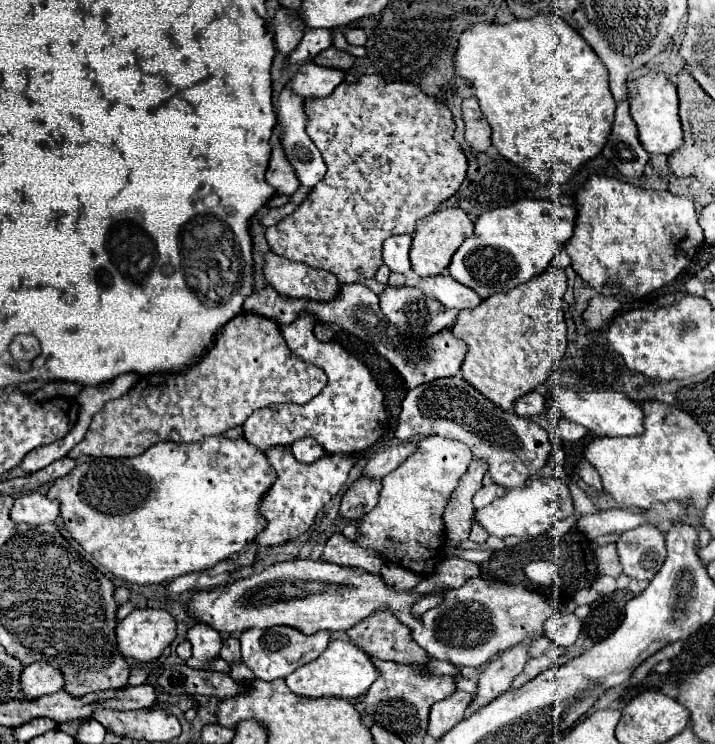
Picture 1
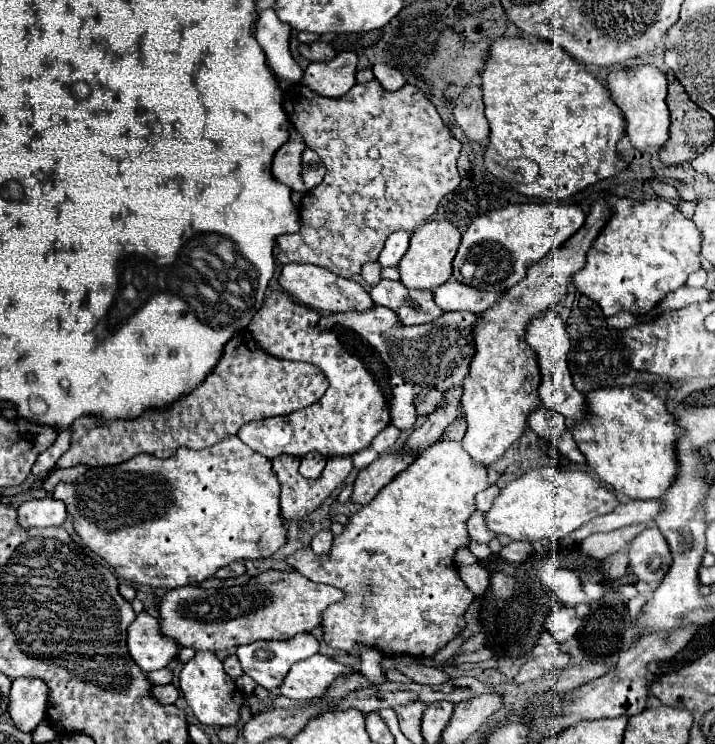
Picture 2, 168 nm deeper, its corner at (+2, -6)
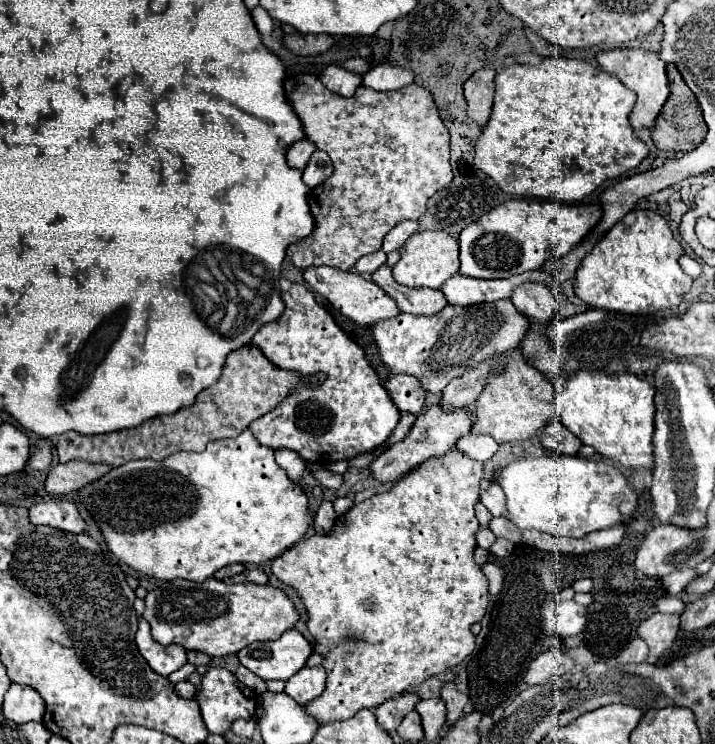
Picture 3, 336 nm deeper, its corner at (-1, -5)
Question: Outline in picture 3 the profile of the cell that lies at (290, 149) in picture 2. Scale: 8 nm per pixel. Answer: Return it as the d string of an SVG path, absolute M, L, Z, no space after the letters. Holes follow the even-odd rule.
M301 139L301 141L293 143L289 147L289 151L287 151L287 163L289 163L289 167L299 169L299 171L305 169L305 165L307 165L307 161L309 161L309 157L311 157L313 151L315 151L315 145L311 141L307 141L307 139Z

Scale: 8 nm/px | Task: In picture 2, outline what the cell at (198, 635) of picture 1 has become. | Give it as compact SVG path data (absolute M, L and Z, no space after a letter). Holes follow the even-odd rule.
M196 652L196 656L184 664L180 672L180 690L202 724L208 726L232 726L240 720L240 708L246 704L244 694L234 680L224 672L222 662L214 652Z

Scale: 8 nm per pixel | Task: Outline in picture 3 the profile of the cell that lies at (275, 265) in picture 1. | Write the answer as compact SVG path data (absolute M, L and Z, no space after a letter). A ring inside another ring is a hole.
M307 267L303 269L303 279L311 287L311 291L325 297L337 311L357 321L359 325L373 325L377 319L389 319L395 317L395 313L401 313L395 301L383 289L373 285L371 279L365 279L357 273L337 271L335 267Z

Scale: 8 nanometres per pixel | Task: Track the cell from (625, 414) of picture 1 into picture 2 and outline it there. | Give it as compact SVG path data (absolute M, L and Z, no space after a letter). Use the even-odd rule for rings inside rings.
M550 308L542 316L530 320L530 324L526 326L526 344L530 344L530 348L536 350L536 358L538 358L538 366L540 366L540 374L542 374L542 382L538 388L542 402L548 408L560 412L570 422L580 420L586 414L586 400L572 384L568 366L566 366L566 354L570 350L568 332L564 328L562 318L554 312L554 308Z

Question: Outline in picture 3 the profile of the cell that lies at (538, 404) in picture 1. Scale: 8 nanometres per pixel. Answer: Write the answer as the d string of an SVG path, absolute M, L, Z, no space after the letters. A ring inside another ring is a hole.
M559 419L549 421L543 431L541 431L541 443L555 453L563 453L563 455L575 455L577 449L581 447L581 441L569 431L565 429L565 425Z

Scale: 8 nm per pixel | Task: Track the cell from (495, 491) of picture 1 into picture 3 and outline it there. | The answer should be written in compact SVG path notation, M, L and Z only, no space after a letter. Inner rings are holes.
M493 483L485 491L481 491L481 503L491 511L493 517L505 517L505 495L499 483Z

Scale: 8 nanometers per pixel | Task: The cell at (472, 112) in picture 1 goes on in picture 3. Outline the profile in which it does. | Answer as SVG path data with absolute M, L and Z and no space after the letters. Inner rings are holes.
M479 69L465 81L467 115L479 127L485 127L491 117L491 105L493 105L493 93L495 93L493 77L495 77L493 69Z

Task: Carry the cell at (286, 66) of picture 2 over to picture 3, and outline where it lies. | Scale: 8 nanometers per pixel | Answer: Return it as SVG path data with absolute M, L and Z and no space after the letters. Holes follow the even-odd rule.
M255 7L251 11L251 15L253 15L253 21L255 21L261 35L271 35L273 33L273 17L263 7Z

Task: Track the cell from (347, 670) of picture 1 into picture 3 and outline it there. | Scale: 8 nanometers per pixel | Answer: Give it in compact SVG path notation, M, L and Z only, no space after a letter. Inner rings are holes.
M303 667L285 685L285 693L293 697L299 705L307 705L311 699L319 697L323 689L325 689L323 667Z

